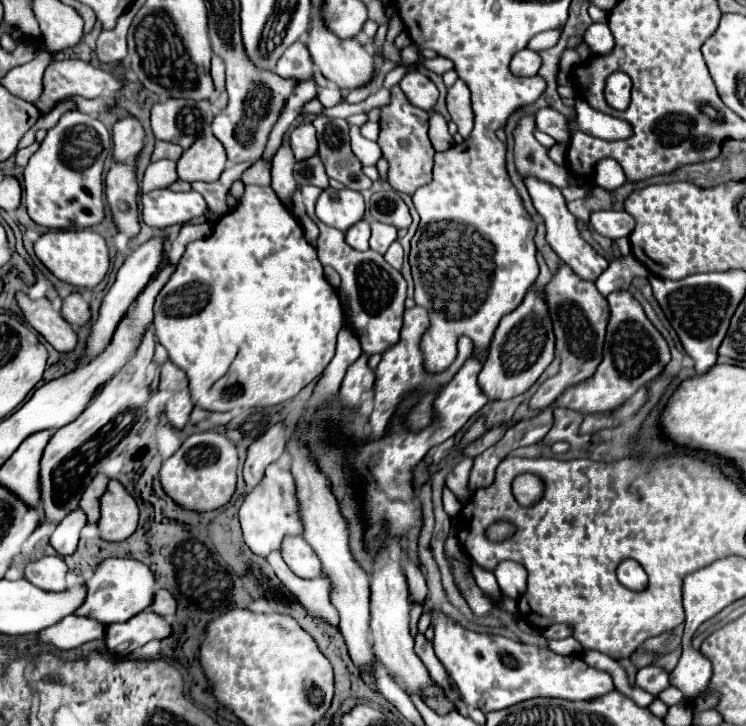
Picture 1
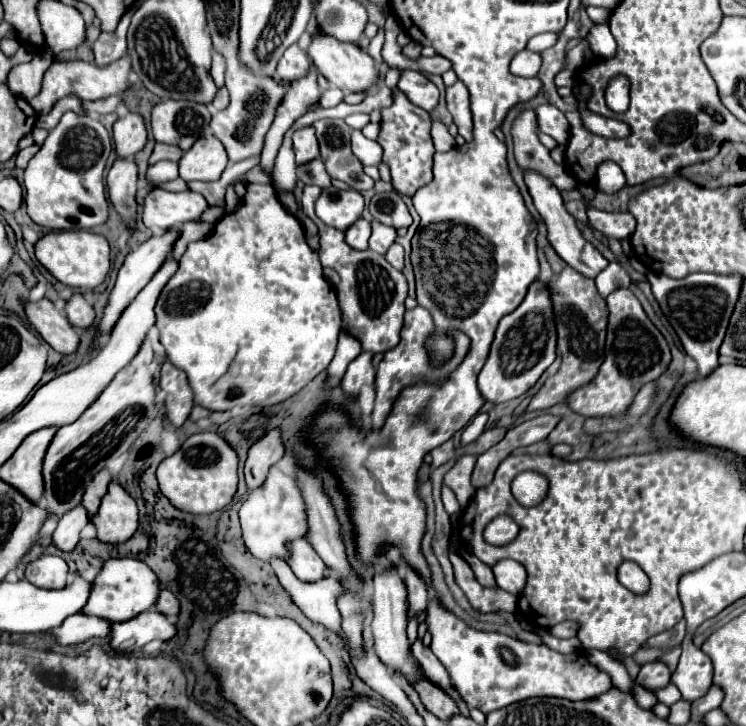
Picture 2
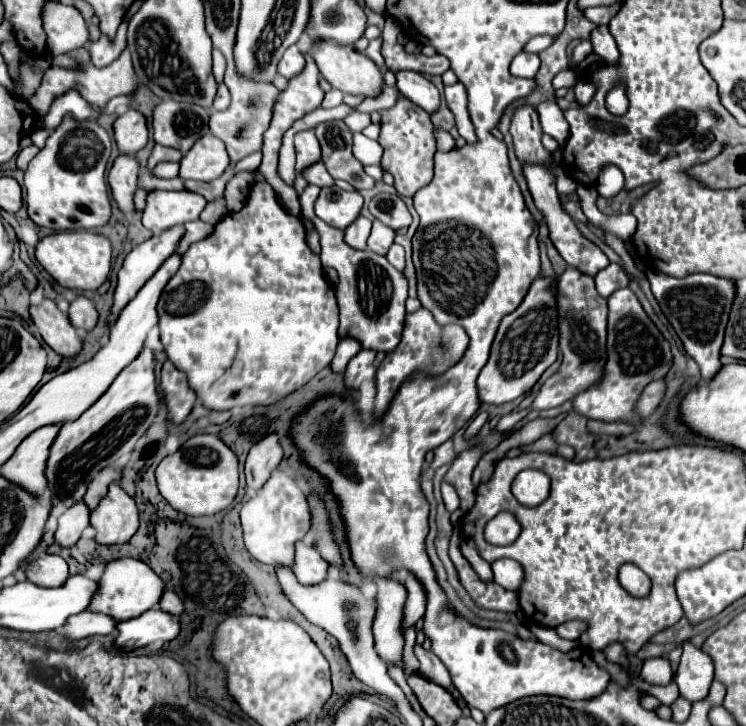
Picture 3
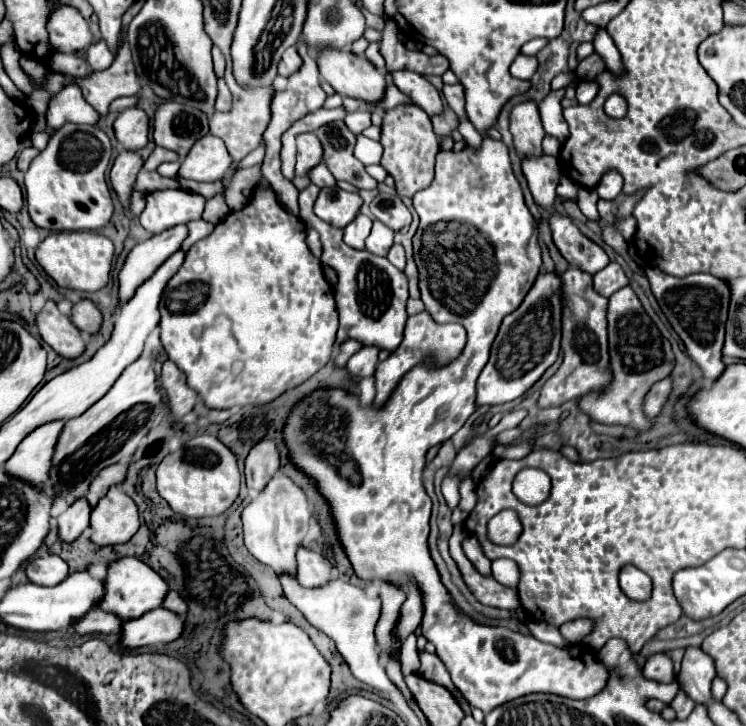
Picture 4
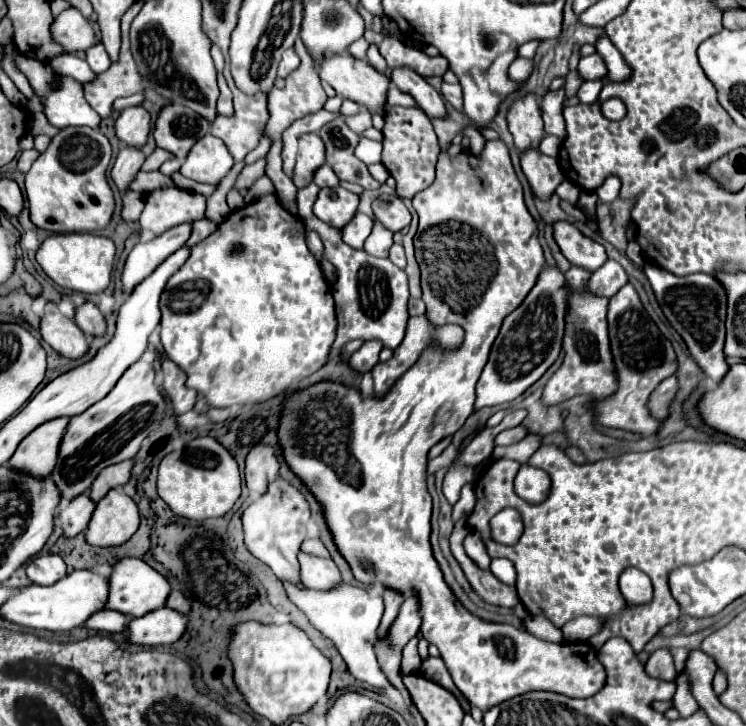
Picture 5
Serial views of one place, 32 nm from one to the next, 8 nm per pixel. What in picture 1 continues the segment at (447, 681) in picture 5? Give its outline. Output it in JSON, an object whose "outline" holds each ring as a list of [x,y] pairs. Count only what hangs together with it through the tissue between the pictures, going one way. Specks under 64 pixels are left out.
{"outline":[[[418,632],[418,634],[416,634],[416,646],[414,646],[414,650],[416,650],[416,654],[422,658],[424,666],[426,666],[428,672],[432,674],[432,678],[446,690],[448,696],[452,696],[452,698],[458,702],[458,698],[454,696],[454,692],[448,688],[448,682],[446,682],[446,670],[444,670],[444,666],[440,664],[440,660],[438,660],[436,654],[434,654],[432,640],[428,640],[422,632]]]}

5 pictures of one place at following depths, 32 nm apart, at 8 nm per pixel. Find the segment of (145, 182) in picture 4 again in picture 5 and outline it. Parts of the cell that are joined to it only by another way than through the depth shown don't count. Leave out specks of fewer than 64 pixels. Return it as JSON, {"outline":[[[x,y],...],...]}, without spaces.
{"outline":[[[138,172],[134,182],[130,184],[130,190],[136,190],[140,194],[148,194],[156,188],[174,188],[174,180],[168,176],[162,176],[160,172]]]}

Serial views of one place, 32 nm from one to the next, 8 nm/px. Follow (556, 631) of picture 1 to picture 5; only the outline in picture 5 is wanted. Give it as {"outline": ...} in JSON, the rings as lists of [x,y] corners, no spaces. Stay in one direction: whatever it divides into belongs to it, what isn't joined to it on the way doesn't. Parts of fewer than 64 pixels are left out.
{"outline":[[[580,616],[580,618],[574,618],[572,622],[566,622],[560,630],[564,634],[564,640],[580,642],[580,640],[586,640],[592,634],[596,634],[598,628],[600,628],[600,620],[596,620],[592,616]]]}

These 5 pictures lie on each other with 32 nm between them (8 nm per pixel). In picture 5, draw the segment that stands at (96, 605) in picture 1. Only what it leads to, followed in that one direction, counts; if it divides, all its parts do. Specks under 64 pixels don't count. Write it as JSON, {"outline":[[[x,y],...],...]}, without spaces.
{"outline":[[[122,558],[112,568],[112,574],[108,578],[108,592],[110,594],[108,594],[108,600],[104,606],[106,610],[124,612],[124,616],[128,616],[128,618],[138,618],[138,616],[144,616],[144,614],[164,606],[164,602],[170,594],[170,584],[162,574],[158,574],[146,562],[142,562],[138,558]]]}

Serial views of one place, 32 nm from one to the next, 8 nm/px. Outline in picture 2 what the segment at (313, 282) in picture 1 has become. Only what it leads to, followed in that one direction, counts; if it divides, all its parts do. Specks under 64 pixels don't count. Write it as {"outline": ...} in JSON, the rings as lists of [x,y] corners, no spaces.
{"outline":[[[248,184],[240,208],[226,214],[222,220],[218,220],[214,226],[214,232],[208,238],[188,244],[184,256],[180,258],[180,266],[176,274],[168,280],[168,284],[160,292],[154,310],[156,310],[156,328],[160,332],[160,342],[166,348],[168,360],[176,368],[186,372],[190,388],[194,392],[194,402],[202,408],[218,410],[218,412],[232,410],[234,406],[274,406],[298,394],[314,376],[318,376],[322,370],[328,368],[330,360],[334,358],[336,340],[340,332],[340,306],[336,300],[336,292],[324,278],[318,254],[308,246],[302,224],[296,220],[294,214],[290,214],[280,204],[280,198],[270,184]]]}

